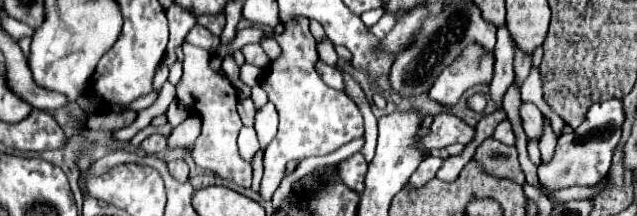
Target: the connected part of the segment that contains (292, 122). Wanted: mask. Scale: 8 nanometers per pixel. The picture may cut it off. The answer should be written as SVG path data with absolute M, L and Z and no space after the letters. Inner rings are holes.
M294 16L294 20L286 20L284 32L278 34L276 40L282 48L282 54L268 66L268 70L260 82L262 90L268 94L268 100L276 106L276 110L280 114L278 134L264 150L264 176L262 176L262 184L260 184L260 194L264 200L272 198L274 190L278 188L278 184L284 176L284 168L290 160L304 160L310 156L326 156L326 154L336 152L342 144L364 136L364 120L362 120L358 106L348 98L346 92L326 86L320 72L316 70L316 62L320 60L320 56L316 50L316 40L308 30L308 20L302 20L300 16Z

